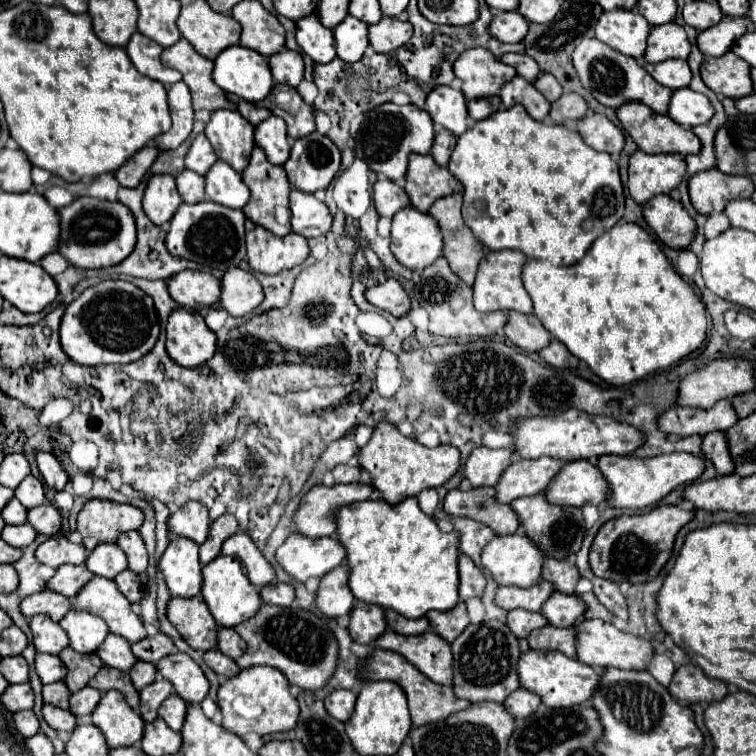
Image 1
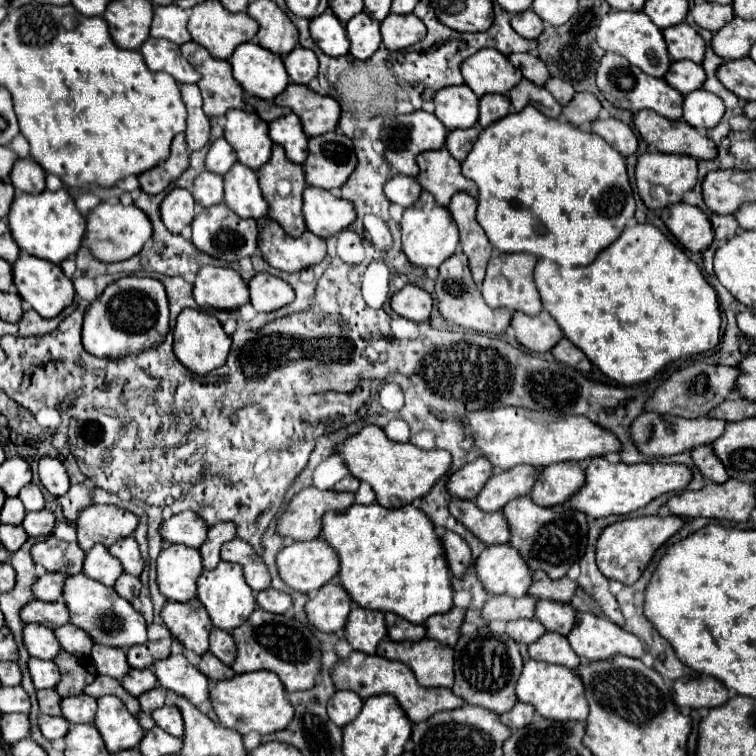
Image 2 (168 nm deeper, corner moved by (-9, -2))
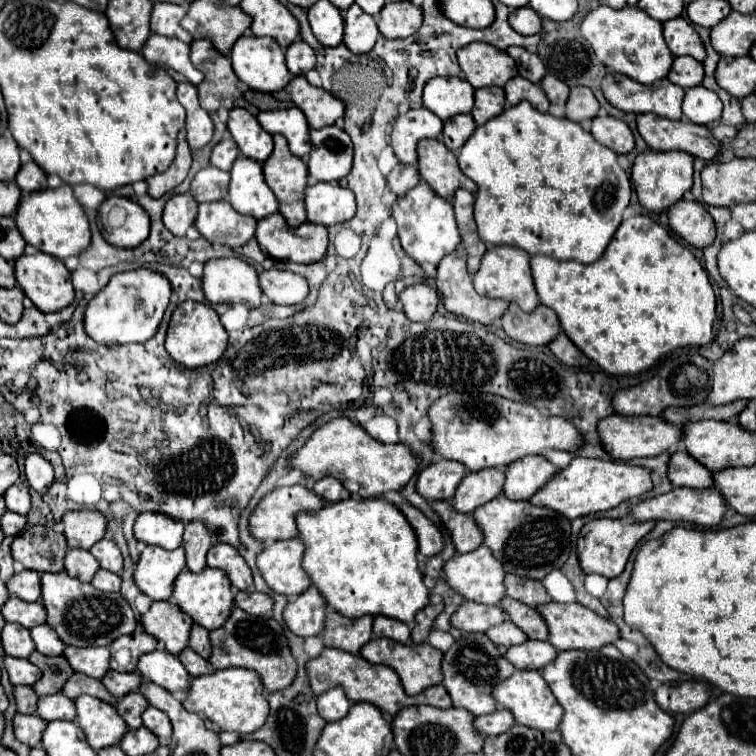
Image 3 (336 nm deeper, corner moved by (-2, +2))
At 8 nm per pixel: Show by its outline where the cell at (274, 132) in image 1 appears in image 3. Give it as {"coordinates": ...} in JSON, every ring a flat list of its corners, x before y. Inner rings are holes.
{"coordinates":[[299,108,287,110,271,110,259,112,259,122,269,134,283,134,289,142,289,148,295,156,303,158,311,152,311,138,309,138,309,124,305,114]]}

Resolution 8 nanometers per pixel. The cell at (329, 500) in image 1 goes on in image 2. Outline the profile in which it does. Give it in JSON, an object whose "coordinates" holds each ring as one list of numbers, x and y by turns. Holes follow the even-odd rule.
{"coordinates":[[314,486,300,490,288,510,278,520,278,534,292,540,312,540,322,532,322,516,328,510,342,512,354,504,352,492,318,490]]}

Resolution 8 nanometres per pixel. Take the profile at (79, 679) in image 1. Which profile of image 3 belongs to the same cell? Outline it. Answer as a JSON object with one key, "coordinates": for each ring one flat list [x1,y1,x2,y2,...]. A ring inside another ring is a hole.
{"coordinates":[[33,652,29,656,29,662,35,664,43,676,33,684,33,690,37,696,49,696,61,692,65,680,73,674,73,668,69,668,69,662,63,656,41,656,39,652]]}

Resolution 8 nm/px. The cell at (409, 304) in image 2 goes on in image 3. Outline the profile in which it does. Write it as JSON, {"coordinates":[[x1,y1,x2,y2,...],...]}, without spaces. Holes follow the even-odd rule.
{"coordinates":[[413,284,399,294,399,300,403,302,403,312,409,320,429,322,437,312,439,294,427,284]]}

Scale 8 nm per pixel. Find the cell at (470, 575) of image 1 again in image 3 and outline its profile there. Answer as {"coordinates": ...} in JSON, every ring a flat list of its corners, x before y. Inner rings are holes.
{"coordinates":[[403,502,399,506,399,510,405,514,407,522,411,524,411,528,417,532,417,550,423,556,433,556,443,548,443,536,439,532,439,528,435,524,431,524,425,514,421,510,417,510,415,506]]}

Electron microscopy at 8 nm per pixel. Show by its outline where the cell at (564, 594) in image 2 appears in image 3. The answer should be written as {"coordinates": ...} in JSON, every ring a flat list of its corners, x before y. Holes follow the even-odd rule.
{"coordinates":[[507,574,503,584,505,584,507,596,511,596,513,600,519,600,531,608,537,608,541,604,551,602,551,596,545,592,543,584,537,580,525,580,525,578,517,578,517,576]]}

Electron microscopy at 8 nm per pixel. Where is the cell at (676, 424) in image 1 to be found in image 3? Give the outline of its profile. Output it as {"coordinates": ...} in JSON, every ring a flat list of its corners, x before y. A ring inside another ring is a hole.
{"coordinates":[[605,416,597,424,597,434,601,440,601,446,607,454,611,454,617,460,629,460,639,456,657,456,669,446,679,444,681,440,681,428,671,426,669,422,661,420,659,416]]}

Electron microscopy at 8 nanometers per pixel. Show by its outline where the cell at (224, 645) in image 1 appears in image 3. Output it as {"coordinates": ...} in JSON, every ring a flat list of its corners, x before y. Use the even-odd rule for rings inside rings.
{"coordinates":[[193,624,193,628,191,628,191,638,189,638,189,648,195,650,197,654,201,654,201,656,207,660,207,658,209,658,209,652,211,652,209,630,201,628,199,624]]}

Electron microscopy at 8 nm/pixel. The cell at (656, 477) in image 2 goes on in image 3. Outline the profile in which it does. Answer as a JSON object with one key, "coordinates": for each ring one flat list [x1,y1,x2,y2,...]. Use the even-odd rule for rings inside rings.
{"coordinates":[[573,458,567,468,561,468,541,490,537,490,529,504,551,508,559,514,563,514,569,520,575,520,577,516,589,516,597,512,605,512,609,508,615,508,627,498,641,496,649,488,653,488,649,472,641,466,631,466,625,462,605,462,605,460,593,460,593,458]]}

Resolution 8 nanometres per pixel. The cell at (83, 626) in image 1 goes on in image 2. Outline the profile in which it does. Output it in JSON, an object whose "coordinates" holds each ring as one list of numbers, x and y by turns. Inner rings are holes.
{"coordinates":[[64,624,60,628,54,630,62,650,74,654,74,656,90,656,94,640,88,632,84,632,82,628,76,628,74,624]]}

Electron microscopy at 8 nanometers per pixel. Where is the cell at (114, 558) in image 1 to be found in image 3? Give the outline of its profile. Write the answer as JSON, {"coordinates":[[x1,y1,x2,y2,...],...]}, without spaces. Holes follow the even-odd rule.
{"coordinates":[[69,550,65,554,65,572,71,578,77,578,81,582,91,582,93,574,99,570,99,564,95,556,89,550]]}

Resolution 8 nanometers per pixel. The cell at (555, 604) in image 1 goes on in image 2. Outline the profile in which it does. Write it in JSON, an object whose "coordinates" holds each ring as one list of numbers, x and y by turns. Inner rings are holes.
{"coordinates":[[540,600,540,604,536,604,536,618,548,632,562,632,566,636,576,624,576,610,572,604]]}

